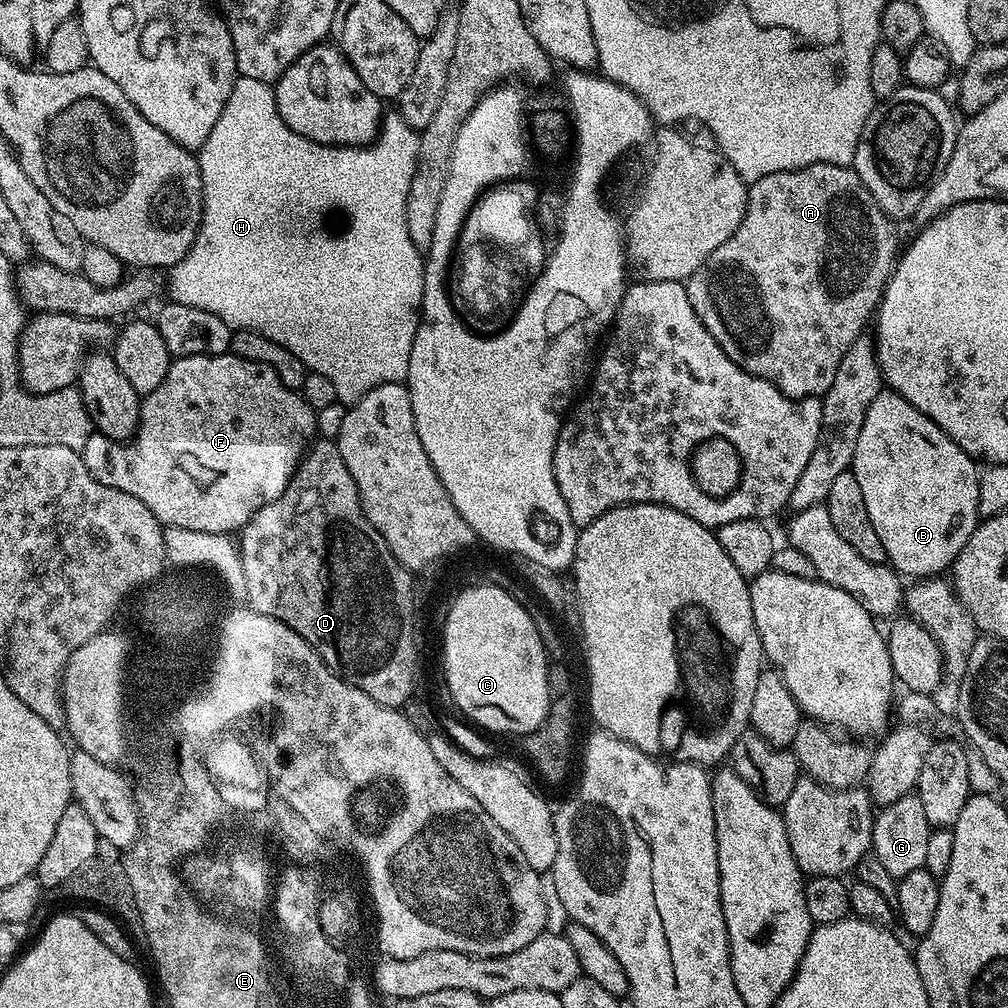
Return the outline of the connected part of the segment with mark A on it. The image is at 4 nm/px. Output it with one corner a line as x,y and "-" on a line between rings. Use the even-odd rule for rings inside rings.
811,164
805,168
798,168
795,172
775,172
774,174
766,174
766,178
758,178
748,184
748,209
742,218
742,222
738,226
738,230
734,230
734,234
730,234
730,238
726,238
726,242
722,242
722,246
718,246
718,250
714,250
714,254
710,254
710,258
706,258
704,265
698,270
694,270
694,274
688,277
686,287
688,290
688,297
690,298
690,306
694,306
694,314
698,314
702,326
706,326
706,330
710,330
714,342
718,342
718,346
722,346
722,350
726,354
726,358
730,358
730,362
734,362
742,370
746,370
750,374
766,378
766,382
770,382
775,388
782,390
782,394
786,394
792,400
804,400
808,396
815,396
817,398
823,397
824,393
830,390
830,382
834,382
834,374
838,374
838,362
842,362
842,354
846,354
846,350
850,350
850,346
862,335
865,331
864,327
866,327
867,324
869,327
876,309
880,306
880,296
884,293
885,286
888,285
888,278
892,275
893,267
898,259
896,228
897,225
889,220
888,215
878,206
878,202
874,202
870,190
866,190
862,178
858,178
856,169
851,166
842,164

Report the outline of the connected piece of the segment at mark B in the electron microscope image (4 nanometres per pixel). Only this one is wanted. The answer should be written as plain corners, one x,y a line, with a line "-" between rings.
882,390
878,394
878,398
874,398
874,402
870,402
870,406
866,410
866,422
862,422
862,434
858,434
858,446
854,446
854,458
850,471
854,474
854,478
858,478
858,486
862,486
862,498
866,502
866,511
870,514
870,522
874,522
874,531
878,533
878,538
882,538
887,563
904,578
907,576
912,576
908,578
936,578
947,573
981,519
978,510
980,472
977,461
966,455
938,425
930,422
930,418
926,418
926,414
922,414
917,408
910,406
910,402
906,402
906,398
902,398
891,390

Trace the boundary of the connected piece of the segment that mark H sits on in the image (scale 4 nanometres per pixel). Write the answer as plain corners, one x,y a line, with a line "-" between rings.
237,75
230,90
230,98
226,98
226,106
222,106
222,114
218,114
214,130
210,130
210,138
206,138
206,142
198,149
204,195
200,233
196,235
188,253
167,273
167,299
174,304
210,310
210,314
218,314
218,318
222,318
222,322
226,322
230,329
257,332
262,334
262,338
270,338
270,342
278,342
278,346
286,346
286,350
297,356
309,372
323,374
334,385
337,401
345,406
357,404
374,386
407,381
410,346
414,346
414,334
420,325
420,313
424,306
425,257
414,246
414,242
410,242
410,230
406,230
406,194
410,194
419,145
419,131
411,128
396,110
383,117
376,139
367,146
341,148
335,144
319,144
310,138
302,138
302,134
294,134
294,130
282,122
273,85

